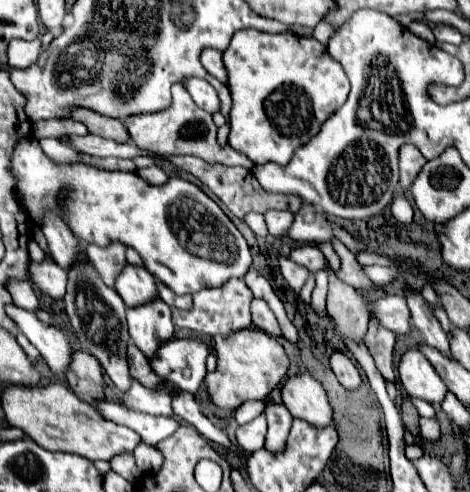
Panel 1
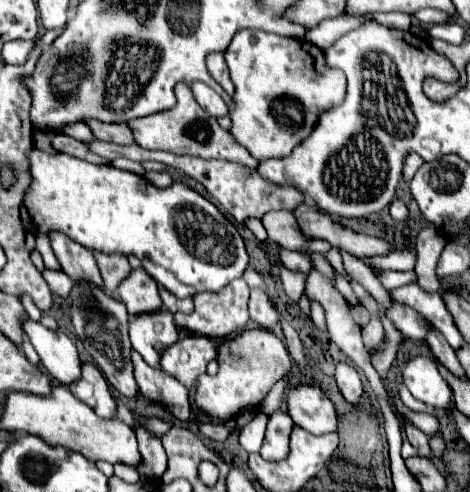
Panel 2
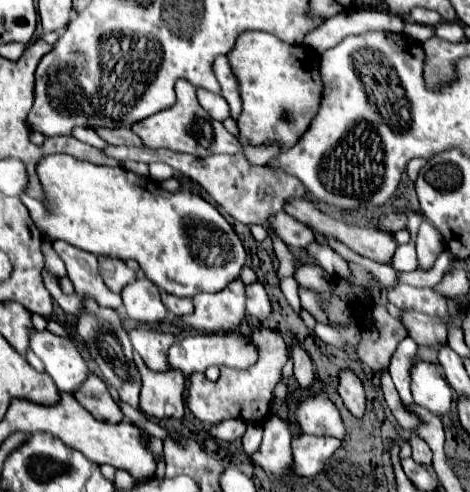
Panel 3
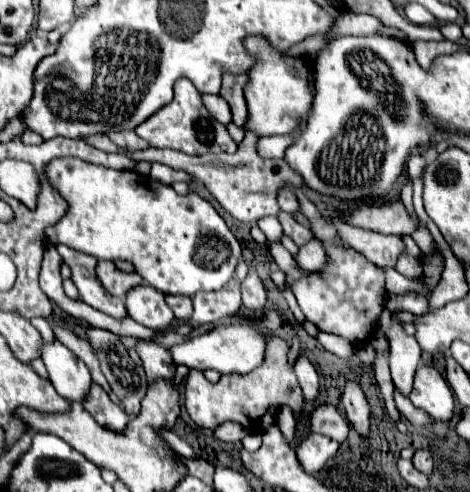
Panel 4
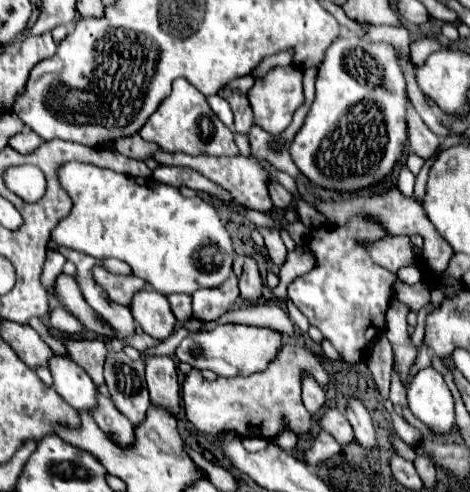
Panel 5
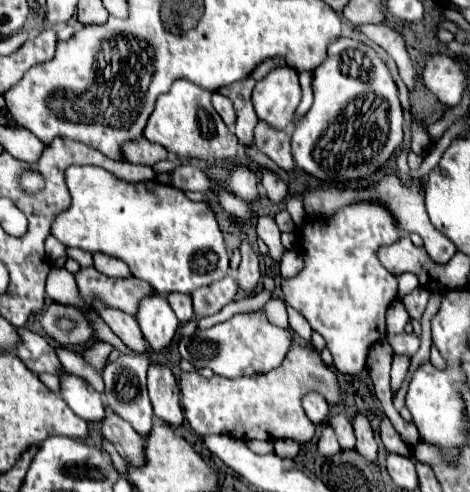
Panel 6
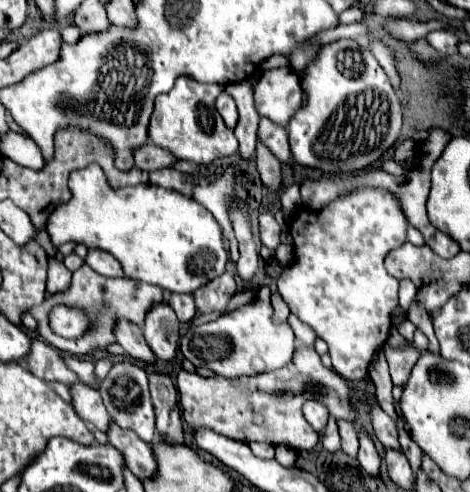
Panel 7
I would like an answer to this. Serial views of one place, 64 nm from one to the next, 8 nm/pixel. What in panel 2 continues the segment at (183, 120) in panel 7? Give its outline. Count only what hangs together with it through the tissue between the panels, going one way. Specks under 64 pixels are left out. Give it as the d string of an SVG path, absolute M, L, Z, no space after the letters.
M178 82L174 88L176 94L176 106L158 114L150 114L144 118L134 118L128 122L134 140L138 146L148 148L148 150L164 150L164 152L172 152L172 154L190 154L190 156L200 156L204 160L228 160L228 162L238 162L244 164L248 168L256 168L260 162L256 158L250 156L250 152L236 144L236 140L232 140L232 134L222 130L216 122L214 116L208 116L194 100L188 84Z

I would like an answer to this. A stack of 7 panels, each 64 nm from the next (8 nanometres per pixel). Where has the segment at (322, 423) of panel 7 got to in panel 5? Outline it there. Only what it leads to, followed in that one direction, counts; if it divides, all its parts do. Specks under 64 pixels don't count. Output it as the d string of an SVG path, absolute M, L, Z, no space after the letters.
M302 372L302 402L310 414L320 414L324 406L324 390L310 372Z

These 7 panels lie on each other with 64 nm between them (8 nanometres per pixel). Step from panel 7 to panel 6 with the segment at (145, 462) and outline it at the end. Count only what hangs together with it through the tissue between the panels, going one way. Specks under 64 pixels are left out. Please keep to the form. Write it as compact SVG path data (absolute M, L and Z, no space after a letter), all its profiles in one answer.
M106 408L106 414L100 420L100 430L102 430L104 438L116 446L116 450L120 452L120 456L126 462L136 464L136 466L144 462L142 436L128 422L124 422L120 416L116 416L116 412L112 412L110 408Z

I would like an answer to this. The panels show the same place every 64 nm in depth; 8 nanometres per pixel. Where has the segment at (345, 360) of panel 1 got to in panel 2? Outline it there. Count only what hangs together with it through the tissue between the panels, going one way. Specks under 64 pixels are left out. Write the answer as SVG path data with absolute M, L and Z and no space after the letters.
M338 362L336 364L336 382L338 382L338 388L340 388L342 396L348 402L356 404L360 400L364 388L362 388L362 380L360 380L354 366L350 366L346 362Z

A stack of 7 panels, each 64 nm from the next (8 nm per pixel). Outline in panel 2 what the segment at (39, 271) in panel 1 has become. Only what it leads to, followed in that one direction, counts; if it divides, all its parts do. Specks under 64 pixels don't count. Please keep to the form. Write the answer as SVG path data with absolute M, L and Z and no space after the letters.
M42 270L42 276L44 276L48 288L52 290L52 294L56 294L60 298L68 298L68 292L72 288L72 280L68 276L64 276L64 272L60 272L60 270Z

